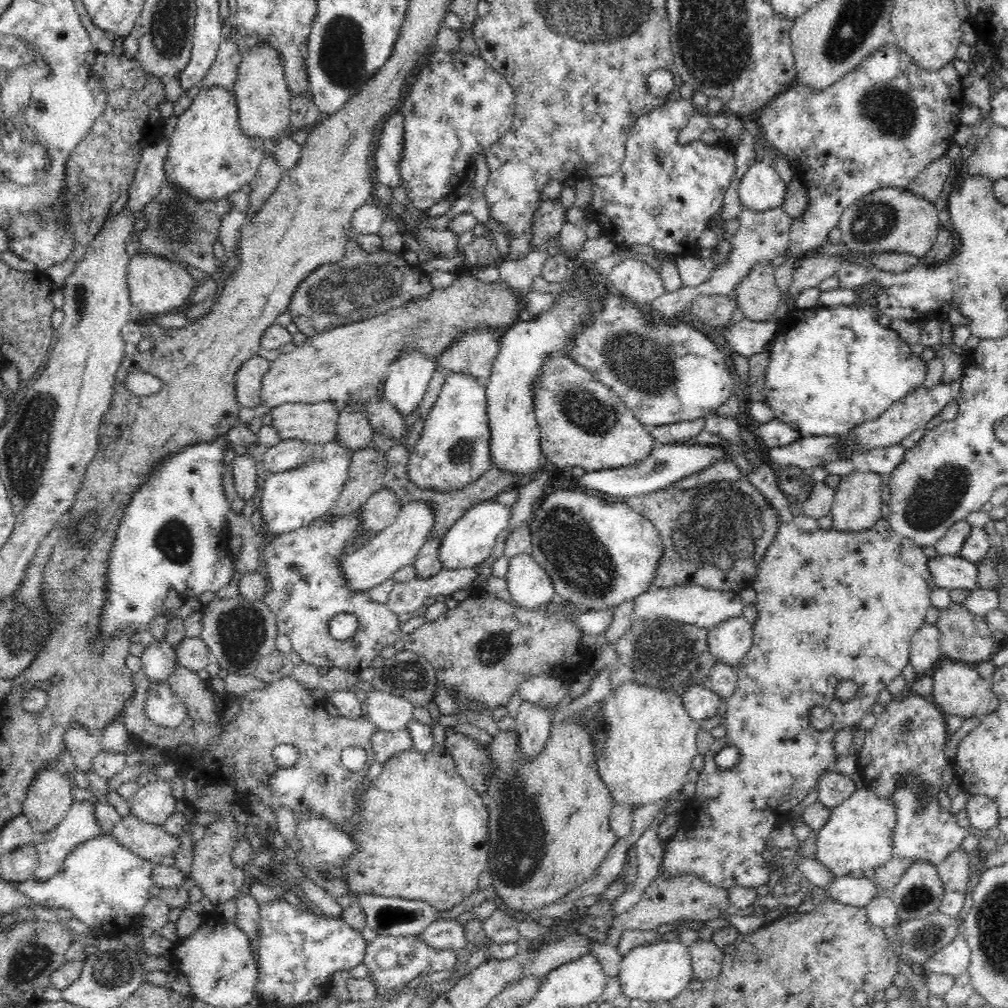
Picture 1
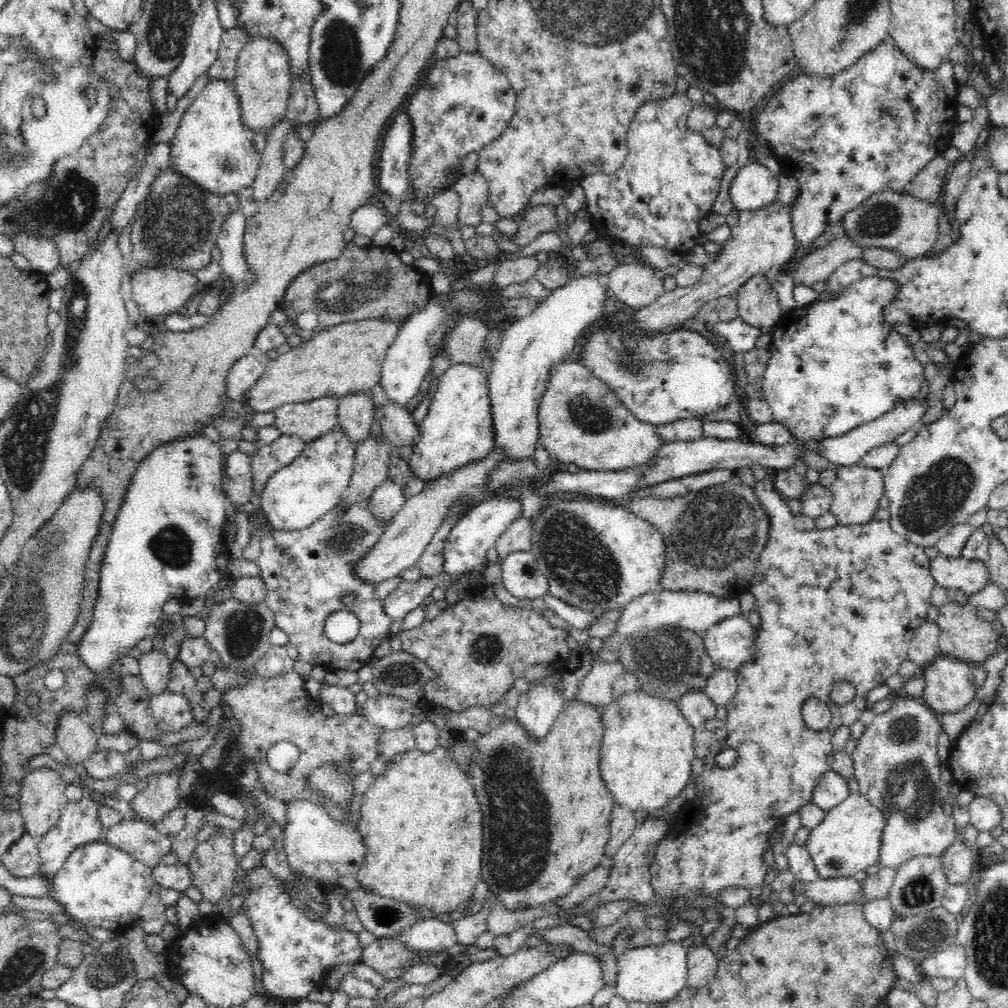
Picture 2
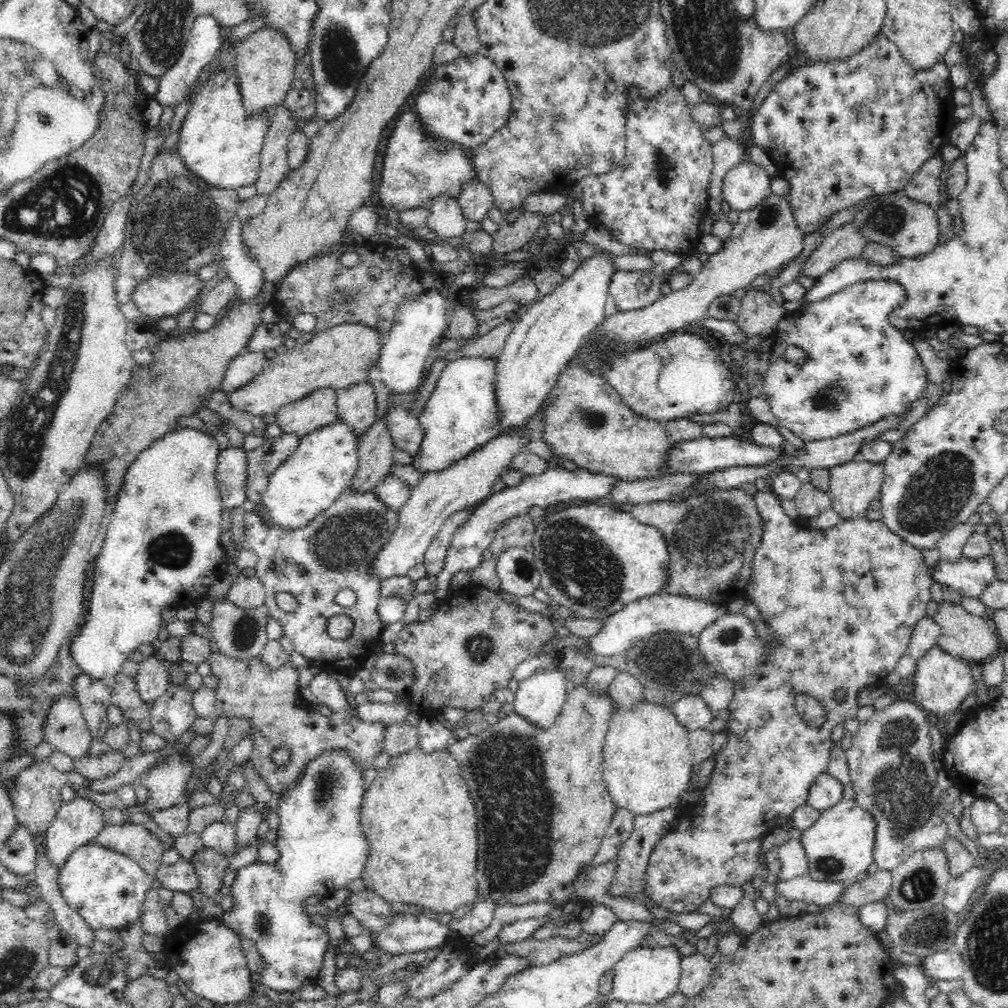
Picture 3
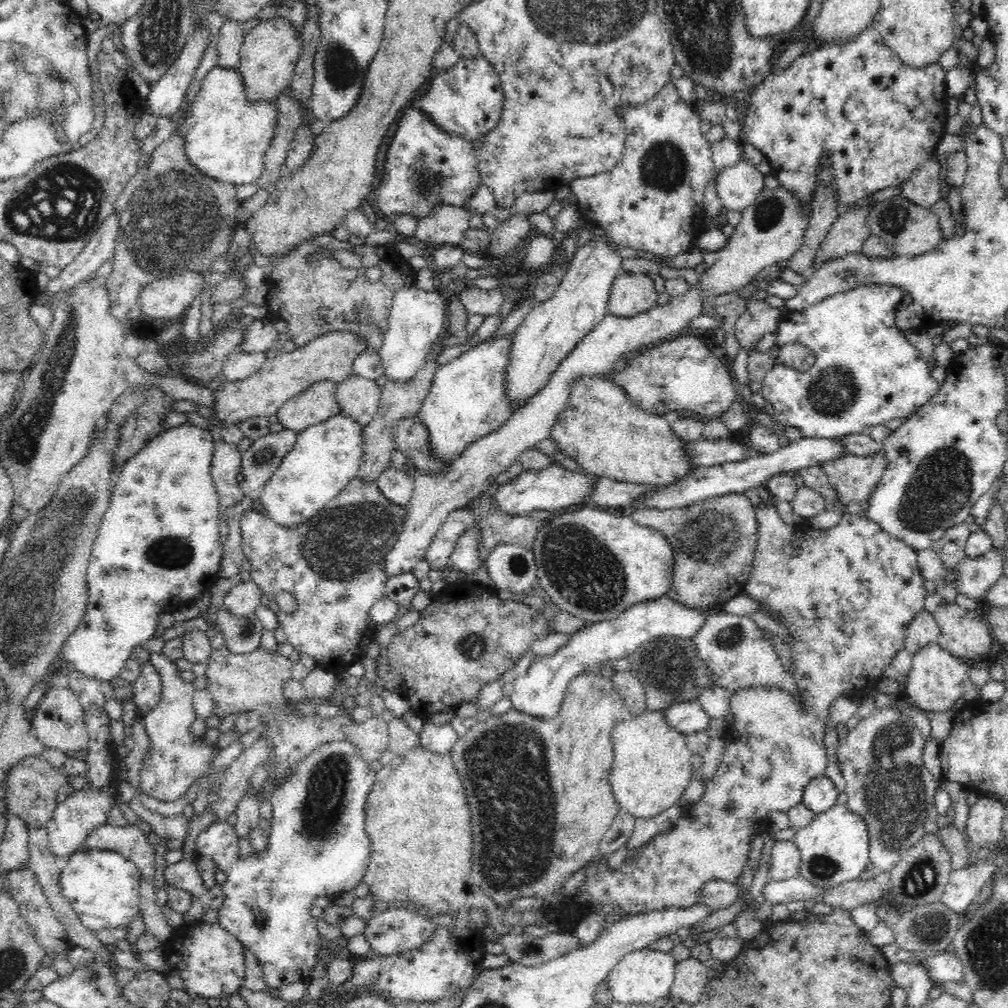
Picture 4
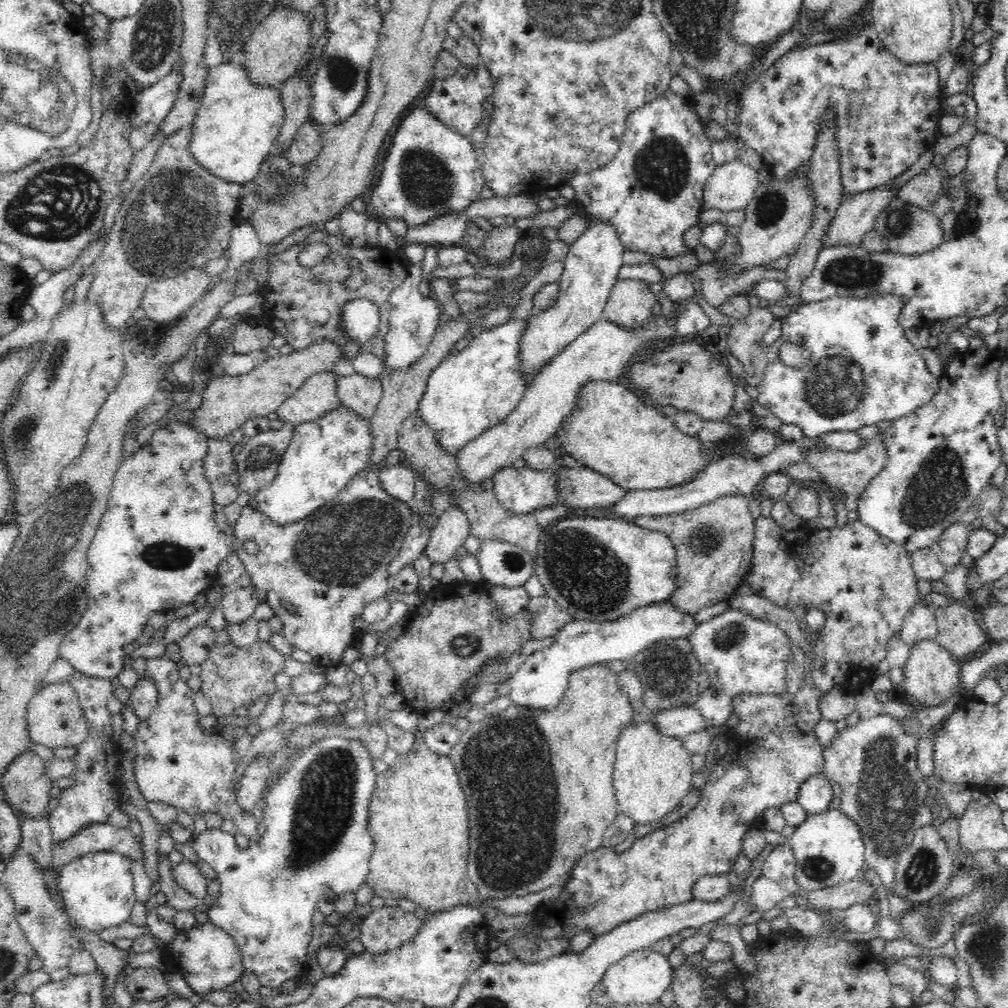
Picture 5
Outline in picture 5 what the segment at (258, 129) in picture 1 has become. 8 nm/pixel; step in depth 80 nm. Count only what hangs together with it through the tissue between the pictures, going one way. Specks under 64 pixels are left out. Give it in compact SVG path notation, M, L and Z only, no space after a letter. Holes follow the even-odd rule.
M284 6L275 8L257 24L250 38L244 42L245 64L248 77L256 85L270 85L280 89L281 84L292 75L302 63L310 47L310 19L308 14Z

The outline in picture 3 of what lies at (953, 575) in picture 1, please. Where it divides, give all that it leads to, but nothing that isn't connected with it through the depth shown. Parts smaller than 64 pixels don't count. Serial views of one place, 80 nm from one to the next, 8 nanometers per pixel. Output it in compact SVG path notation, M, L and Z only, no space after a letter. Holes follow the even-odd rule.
M990 554L975 559L962 556L956 562L940 560L932 575L938 583L950 586L962 597L979 598L986 586L996 580L996 565Z

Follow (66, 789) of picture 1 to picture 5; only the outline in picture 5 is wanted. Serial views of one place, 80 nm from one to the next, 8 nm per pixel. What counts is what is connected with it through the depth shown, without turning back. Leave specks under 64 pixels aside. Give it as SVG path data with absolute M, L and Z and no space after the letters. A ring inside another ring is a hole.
M31 750L16 756L1 778L6 802L16 813L29 817L48 817L52 783L45 774L45 760Z

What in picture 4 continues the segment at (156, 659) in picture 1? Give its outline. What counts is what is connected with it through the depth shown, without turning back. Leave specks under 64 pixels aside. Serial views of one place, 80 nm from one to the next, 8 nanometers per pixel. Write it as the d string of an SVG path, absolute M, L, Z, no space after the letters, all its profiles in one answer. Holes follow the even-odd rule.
M147 663L141 668L140 675L133 688L135 693L133 702L138 707L138 712L142 714L142 718L144 718L151 711L154 711L154 708L159 704L162 692L162 679L154 671L154 667Z

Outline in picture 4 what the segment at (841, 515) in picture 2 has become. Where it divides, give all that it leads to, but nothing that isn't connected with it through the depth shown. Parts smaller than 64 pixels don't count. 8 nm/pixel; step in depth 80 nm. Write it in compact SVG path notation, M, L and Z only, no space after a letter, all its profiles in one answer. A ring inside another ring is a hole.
M881 452L874 456L848 454L824 462L821 469L828 475L841 504L849 512L864 507L875 484L882 478L886 464L886 457Z

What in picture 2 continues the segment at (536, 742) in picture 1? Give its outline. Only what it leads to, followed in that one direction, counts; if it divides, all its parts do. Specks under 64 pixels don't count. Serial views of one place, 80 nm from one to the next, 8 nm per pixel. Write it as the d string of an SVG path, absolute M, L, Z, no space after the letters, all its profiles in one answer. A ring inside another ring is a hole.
M534 682L534 688L530 690L530 694L521 694L518 698L516 706L516 719L519 724L532 736L534 739L542 738L550 734L550 730L558 716L563 712L564 696L561 690L549 682Z

